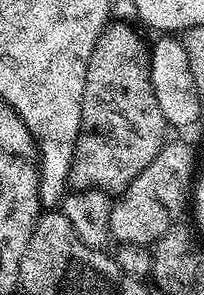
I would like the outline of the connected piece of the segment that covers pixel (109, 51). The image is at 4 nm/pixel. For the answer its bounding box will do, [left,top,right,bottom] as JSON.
[67,21,169,187]

